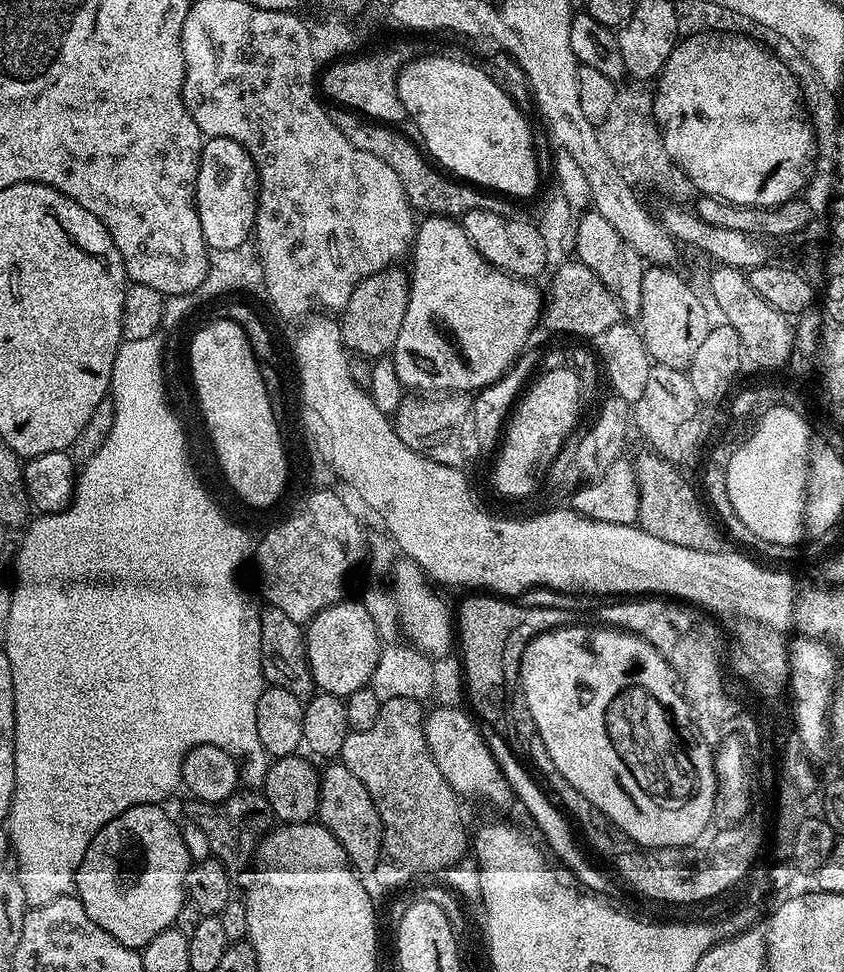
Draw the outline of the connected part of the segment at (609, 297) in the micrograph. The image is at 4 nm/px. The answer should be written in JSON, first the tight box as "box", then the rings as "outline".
{"box":[542,262,622,338],"outline":[[[564,262],[550,280],[550,290],[542,310],[543,327],[582,338],[599,338],[622,318],[622,308],[589,263]]]}

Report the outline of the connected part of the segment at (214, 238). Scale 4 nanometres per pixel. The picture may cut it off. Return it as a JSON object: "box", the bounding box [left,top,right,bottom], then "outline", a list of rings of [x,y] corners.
{"box":[196,136,260,253],"outline":[[[217,136],[205,139],[200,150],[198,178],[196,179],[196,213],[202,222],[202,238],[213,253],[218,250],[234,250],[245,247],[244,234],[249,220],[256,212],[256,201],[260,198],[260,181],[256,178],[256,167],[250,154],[238,142]]]}

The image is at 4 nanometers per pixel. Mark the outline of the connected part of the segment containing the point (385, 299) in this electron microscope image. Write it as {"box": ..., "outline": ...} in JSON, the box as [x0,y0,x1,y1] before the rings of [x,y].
{"box":[338,266,409,358],"outline":[[[393,266],[370,274],[356,287],[338,320],[342,342],[349,353],[360,358],[384,358],[391,353],[398,342],[398,330],[402,330],[402,318],[406,318],[409,283],[409,273]]]}

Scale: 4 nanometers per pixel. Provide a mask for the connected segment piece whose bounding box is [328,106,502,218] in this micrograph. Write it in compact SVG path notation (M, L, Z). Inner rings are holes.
M339 106L329 107L328 117L330 122L334 122L334 126L338 126L338 130L342 130L342 134L346 134L346 142L350 142L350 146L358 146L358 150L366 150L366 154L374 154L374 158L382 158L382 162L386 162L386 166L390 166L390 170L398 174L398 182L402 182L402 190L408 196L408 203L417 213L462 218L470 210L501 211L502 205L495 200L497 199L495 195L471 183L449 178L443 171L437 170L429 163L419 147L416 149L406 137L396 133L395 127L373 122Z

